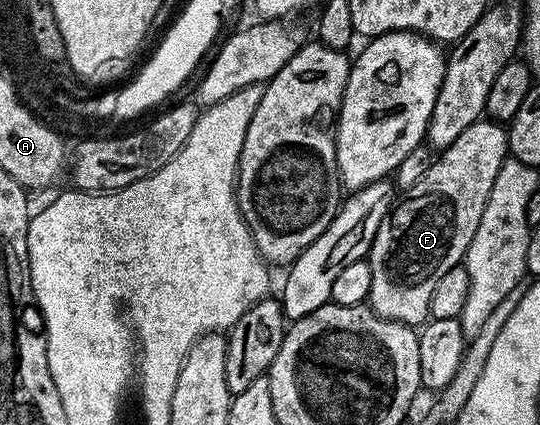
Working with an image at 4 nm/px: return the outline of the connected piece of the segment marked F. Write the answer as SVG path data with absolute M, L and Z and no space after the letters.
M493 120L473 122L468 128L464 128L464 132L460 132L460 136L456 136L447 150L441 151L440 157L432 162L427 174L414 186L413 193L403 197L406 199L402 203L399 201L391 209L380 224L368 255L372 268L368 305L375 314L415 328L421 327L430 318L432 292L436 292L436 284L444 280L445 274L452 272L452 268L459 266L465 259L468 244L472 244L472 236L476 236L480 216L484 216L488 192L492 192L496 172L500 172L507 157L507 127Z

